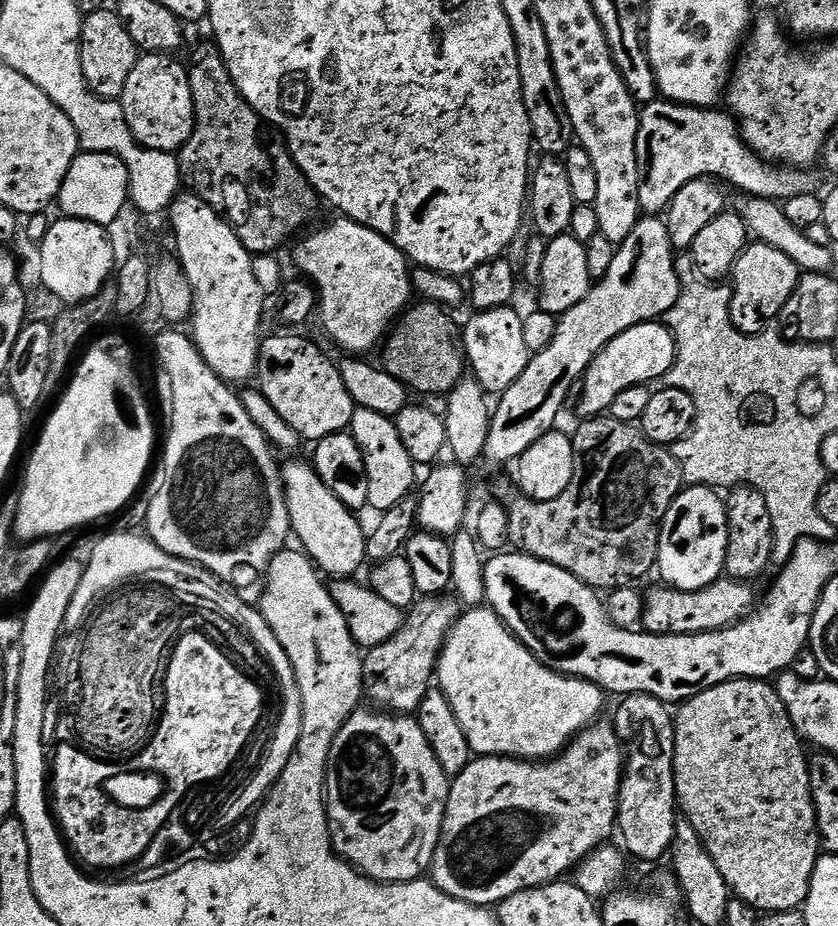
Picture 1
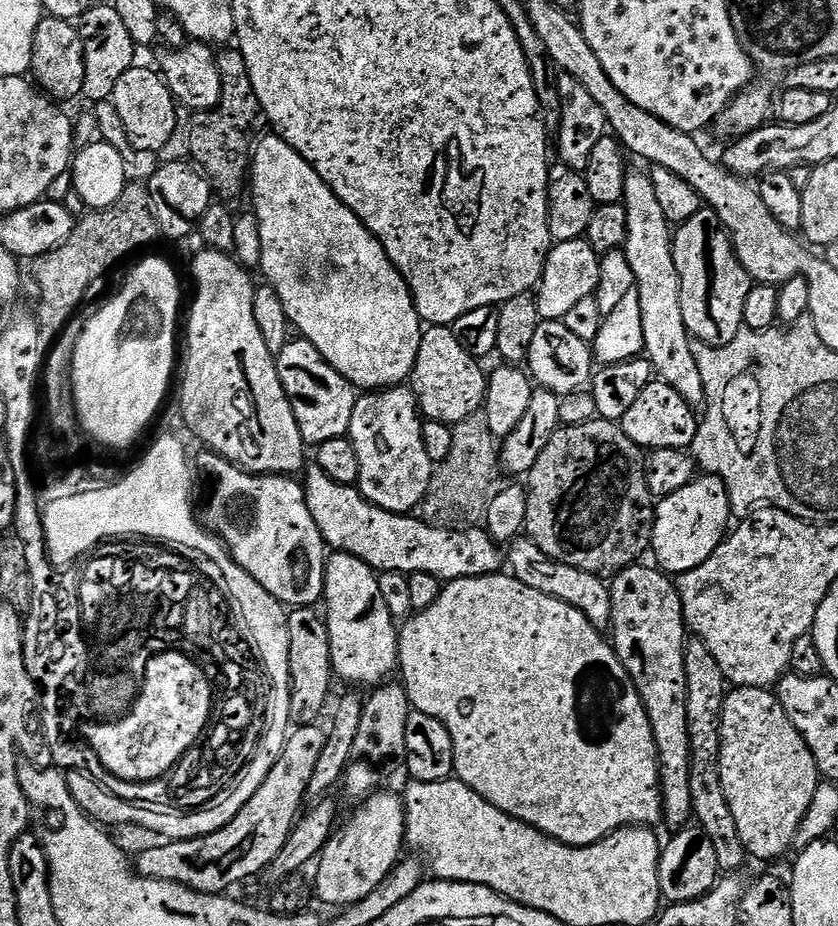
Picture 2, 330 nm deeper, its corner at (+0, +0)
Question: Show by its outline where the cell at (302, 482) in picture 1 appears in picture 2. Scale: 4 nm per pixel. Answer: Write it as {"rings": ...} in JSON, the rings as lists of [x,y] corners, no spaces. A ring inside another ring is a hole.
{"rings":[[[339,550],[333,551],[328,557],[328,574],[324,579],[324,595],[323,599],[328,600],[326,603],[326,615],[328,618],[328,637],[332,643],[332,666],[337,677],[340,676],[344,680],[349,680],[352,684],[372,684],[371,686],[379,686],[389,679],[388,676],[392,671],[397,671],[400,663],[400,637],[398,635],[398,624],[392,614],[392,609],[388,606],[388,599],[384,597],[384,591],[380,585],[380,577],[377,569],[368,565],[363,558],[356,556],[354,553],[341,552]]]}

